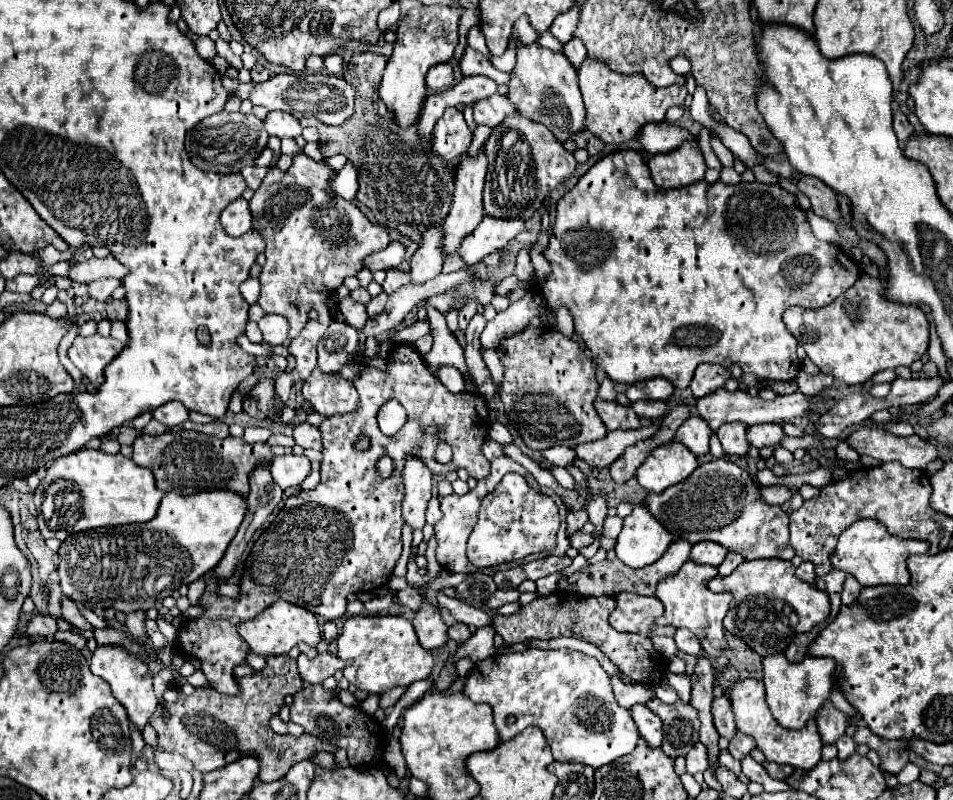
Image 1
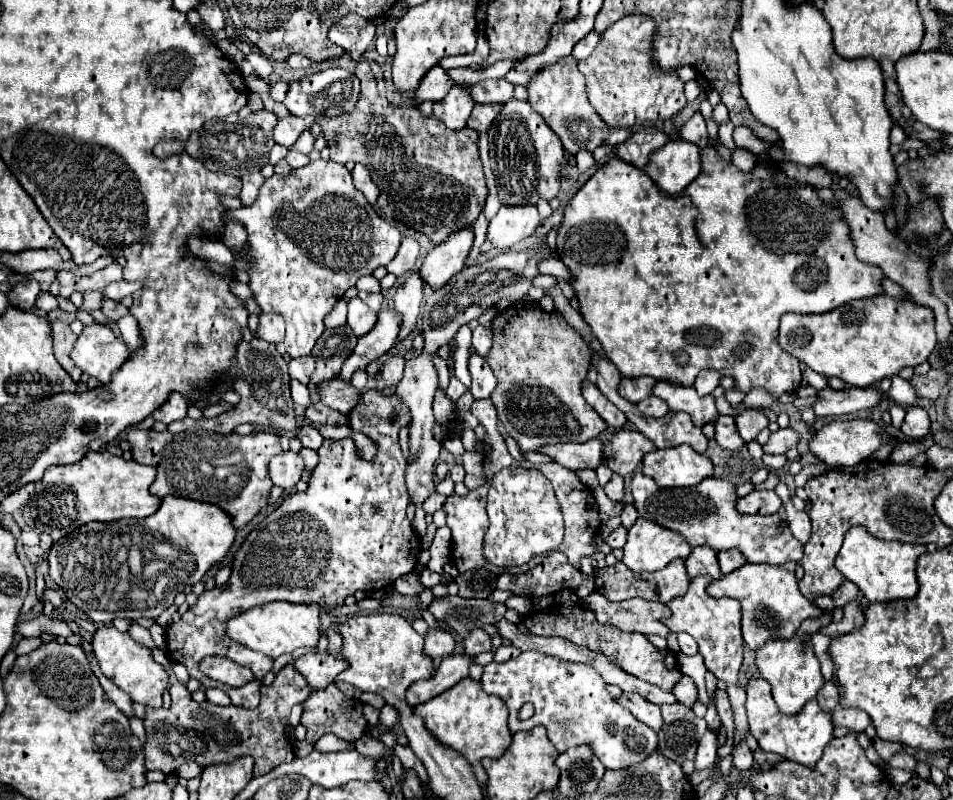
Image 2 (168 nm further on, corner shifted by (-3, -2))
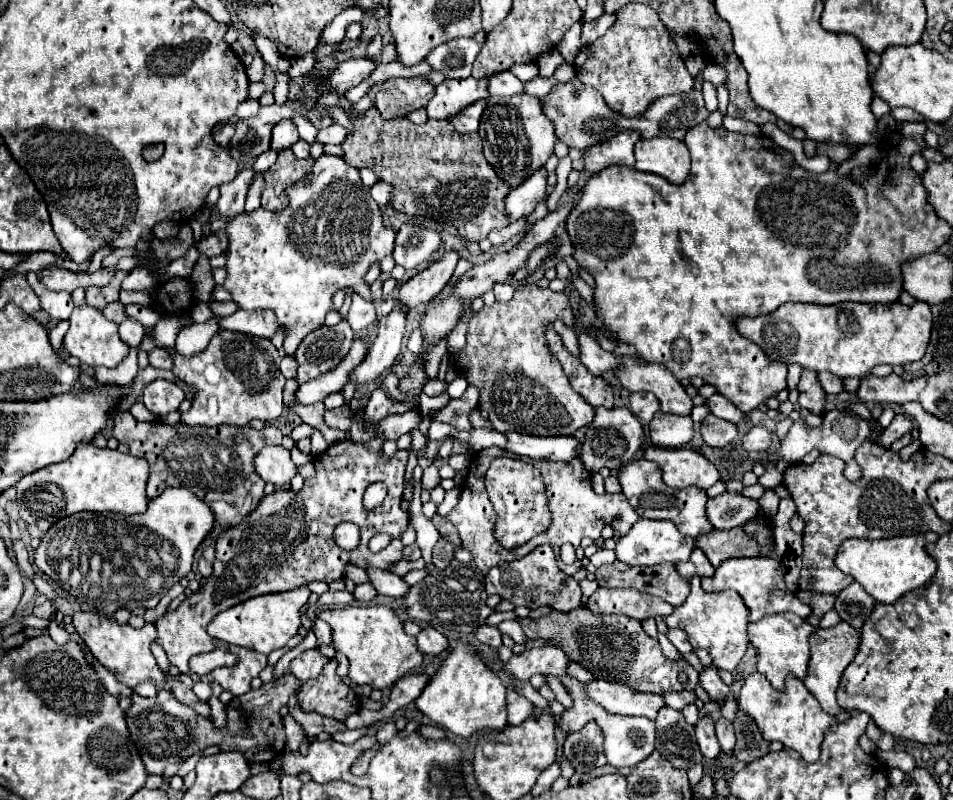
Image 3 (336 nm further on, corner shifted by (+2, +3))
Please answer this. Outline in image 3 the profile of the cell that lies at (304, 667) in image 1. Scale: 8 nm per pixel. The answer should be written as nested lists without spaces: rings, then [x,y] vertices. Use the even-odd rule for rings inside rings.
[[[304,650],[298,658],[290,662],[290,672],[300,682],[306,682],[306,680],[316,678],[326,664],[328,664],[328,658],[322,656],[318,650]]]

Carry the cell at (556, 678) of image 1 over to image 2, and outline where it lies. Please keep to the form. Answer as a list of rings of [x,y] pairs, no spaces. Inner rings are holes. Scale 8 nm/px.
[[[525,651],[511,661],[489,663],[483,669],[481,683],[485,693],[499,695],[509,707],[511,733],[543,725],[559,753],[589,743],[607,769],[627,769],[657,749],[657,733],[613,701],[605,691],[605,681],[601,681],[601,675],[591,665],[573,665],[537,651]],[[527,701],[535,707],[535,715],[521,721],[519,709]]]

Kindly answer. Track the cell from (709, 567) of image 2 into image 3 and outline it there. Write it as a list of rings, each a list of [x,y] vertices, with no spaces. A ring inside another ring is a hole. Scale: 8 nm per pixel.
[[[694,548],[694,550],[692,550],[690,560],[676,564],[676,570],[678,570],[678,574],[680,574],[684,580],[690,580],[692,576],[700,576],[700,578],[702,578],[702,576],[714,576],[714,566],[712,566],[710,560],[704,556],[704,552],[700,552],[700,548]]]

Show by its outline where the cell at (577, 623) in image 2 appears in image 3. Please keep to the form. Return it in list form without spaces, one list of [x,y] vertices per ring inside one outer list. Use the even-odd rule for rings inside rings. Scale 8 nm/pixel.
[[[578,606],[572,612],[552,612],[538,620],[518,618],[524,634],[528,638],[550,638],[562,646],[566,656],[586,670],[590,670],[600,680],[624,682],[638,692],[666,692],[666,690],[694,690],[698,672],[688,662],[668,660],[660,644],[650,640],[638,620],[614,614],[592,614],[586,606]],[[680,672],[686,674],[686,682],[680,682]]]

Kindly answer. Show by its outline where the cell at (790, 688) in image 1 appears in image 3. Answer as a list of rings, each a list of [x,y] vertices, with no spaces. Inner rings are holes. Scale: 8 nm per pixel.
[[[792,612],[764,616],[756,624],[748,624],[748,638],[758,650],[758,672],[768,678],[768,682],[776,690],[784,690],[784,680],[792,674],[800,680],[808,674],[808,660],[810,660],[810,646],[808,636],[814,632],[814,626],[810,626],[806,620]]]

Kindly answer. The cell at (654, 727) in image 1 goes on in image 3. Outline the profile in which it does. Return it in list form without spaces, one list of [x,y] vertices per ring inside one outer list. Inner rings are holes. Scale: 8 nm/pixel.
[[[594,680],[586,684],[586,692],[594,702],[614,714],[644,716],[654,720],[656,712],[664,706],[660,694],[632,692],[632,688],[628,688],[626,684],[612,684],[606,680]]]

